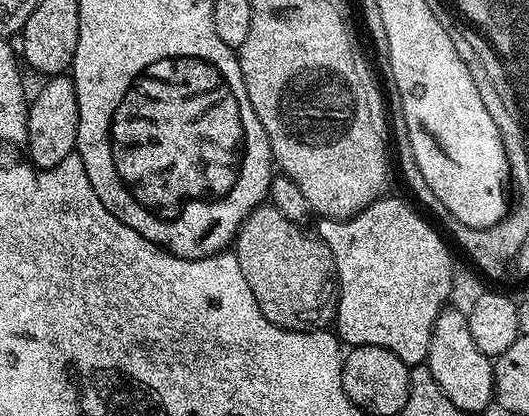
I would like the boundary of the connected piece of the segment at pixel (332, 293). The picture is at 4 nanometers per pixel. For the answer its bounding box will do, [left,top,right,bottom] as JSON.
[234,205,340,331]

